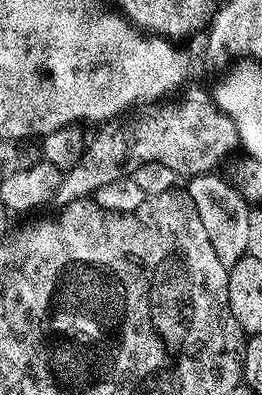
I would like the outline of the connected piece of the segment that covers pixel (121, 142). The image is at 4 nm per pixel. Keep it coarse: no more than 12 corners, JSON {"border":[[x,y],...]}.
{"border":[[208,96],[138,104],[62,176],[64,207],[158,161],[178,178],[238,152]]}

